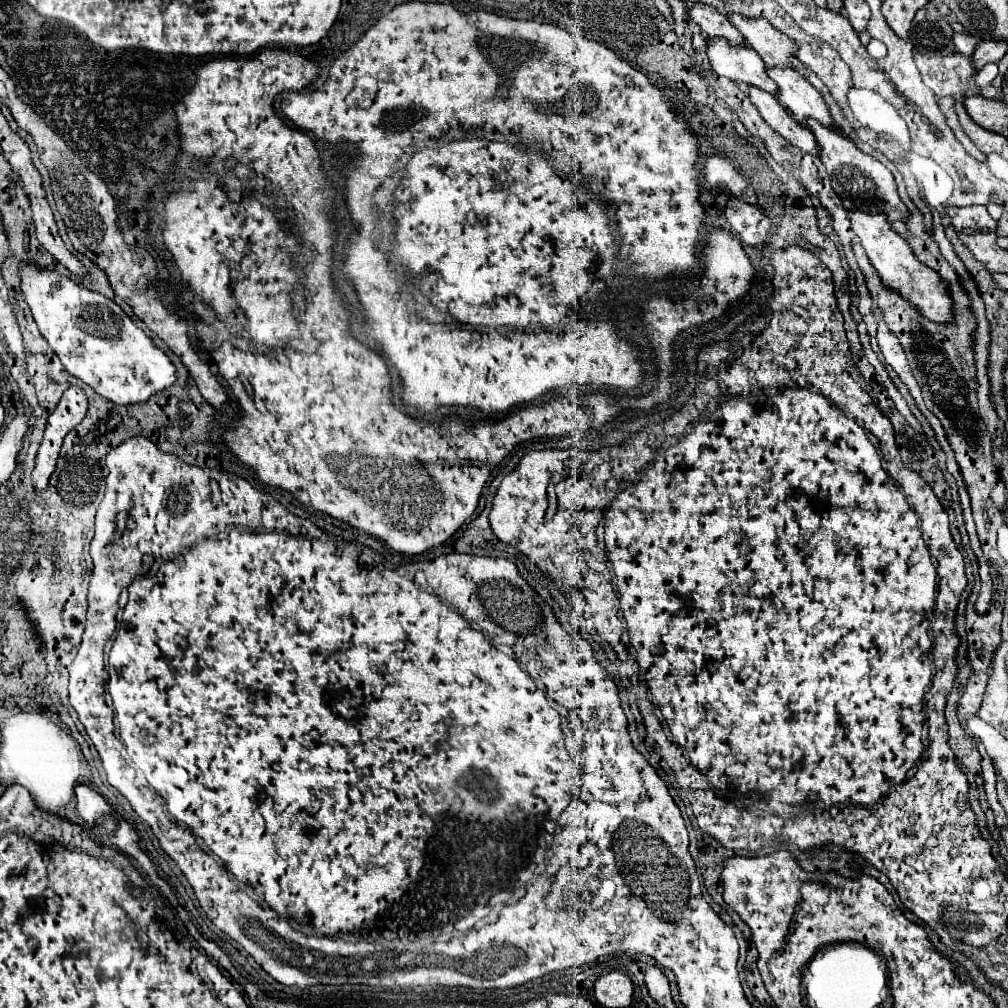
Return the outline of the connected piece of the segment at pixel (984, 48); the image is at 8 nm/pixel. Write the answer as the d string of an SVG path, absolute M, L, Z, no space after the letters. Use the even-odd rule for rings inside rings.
M979 41L973 53L973 65L979 71L987 61L999 61L1007 53L1007 41L997 43L997 41Z

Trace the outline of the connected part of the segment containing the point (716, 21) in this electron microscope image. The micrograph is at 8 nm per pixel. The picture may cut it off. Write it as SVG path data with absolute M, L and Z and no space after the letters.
M689 3L689 9L687 9L687 15L699 23L701 31L709 35L709 39L727 39L727 43L733 43L733 45L745 45L745 39L741 39L741 33L729 23L727 15L719 13L715 7L711 5L693 5Z

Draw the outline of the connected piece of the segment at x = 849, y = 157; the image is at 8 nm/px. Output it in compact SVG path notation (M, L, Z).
M809 119L807 125L819 143L821 161L827 167L827 173L833 177L833 183L831 183L833 191L839 197L847 199L853 205L851 209L859 209L859 211L865 211L869 215L883 213L883 215L887 215L889 223L907 219L909 211L897 193L893 173L883 163L879 163L875 157L857 149L857 145L851 139L839 135L835 129L829 129L829 127L817 123L815 119Z

